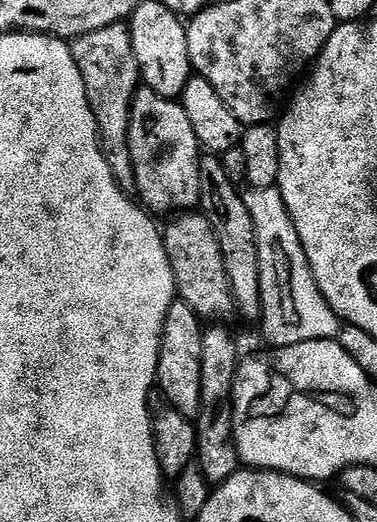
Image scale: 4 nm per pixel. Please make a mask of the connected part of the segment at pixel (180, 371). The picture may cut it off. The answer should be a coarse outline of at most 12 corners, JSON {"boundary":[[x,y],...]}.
{"boundary":[[175,299],[156,384],[180,414],[200,410],[203,321]]}

